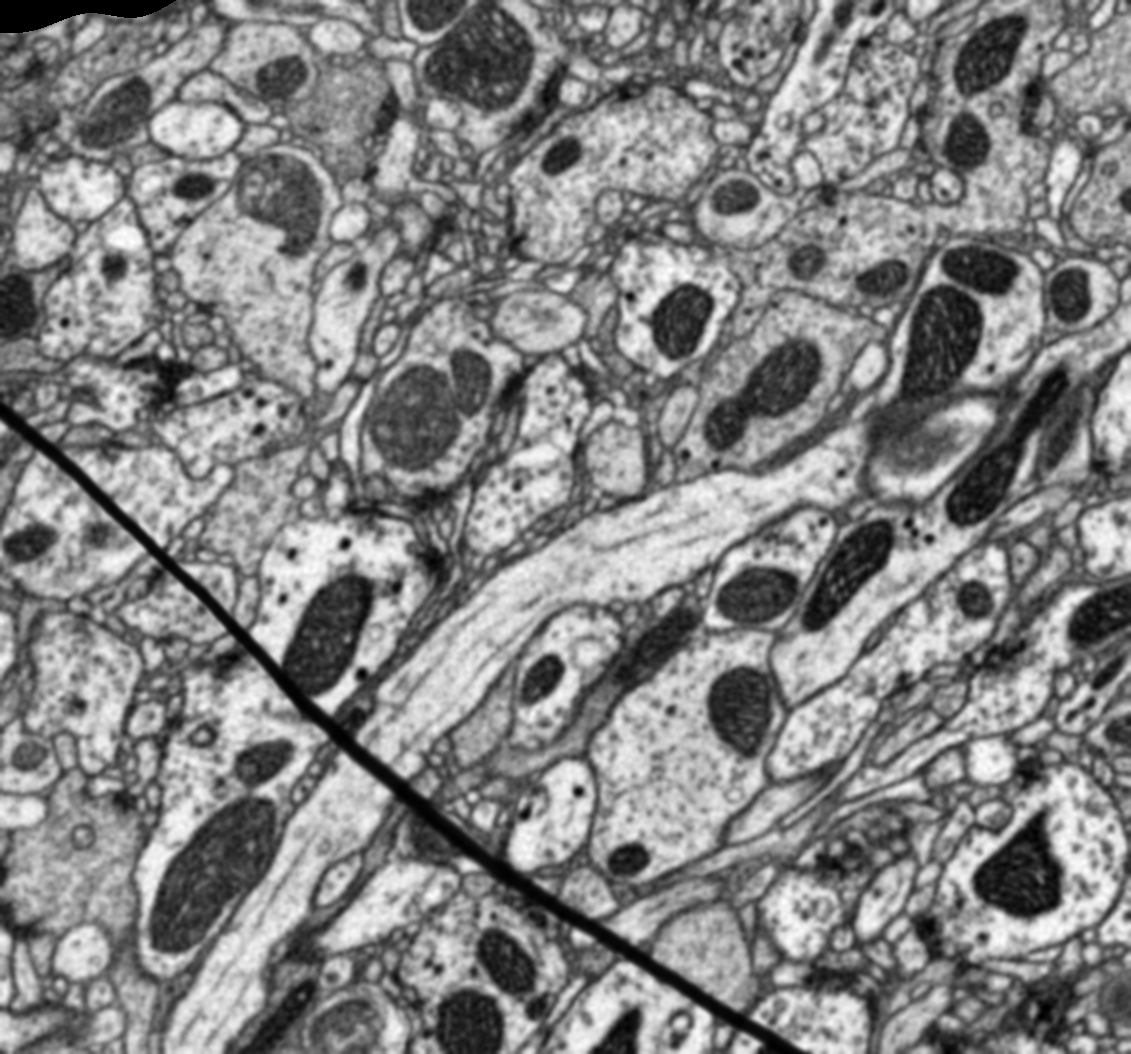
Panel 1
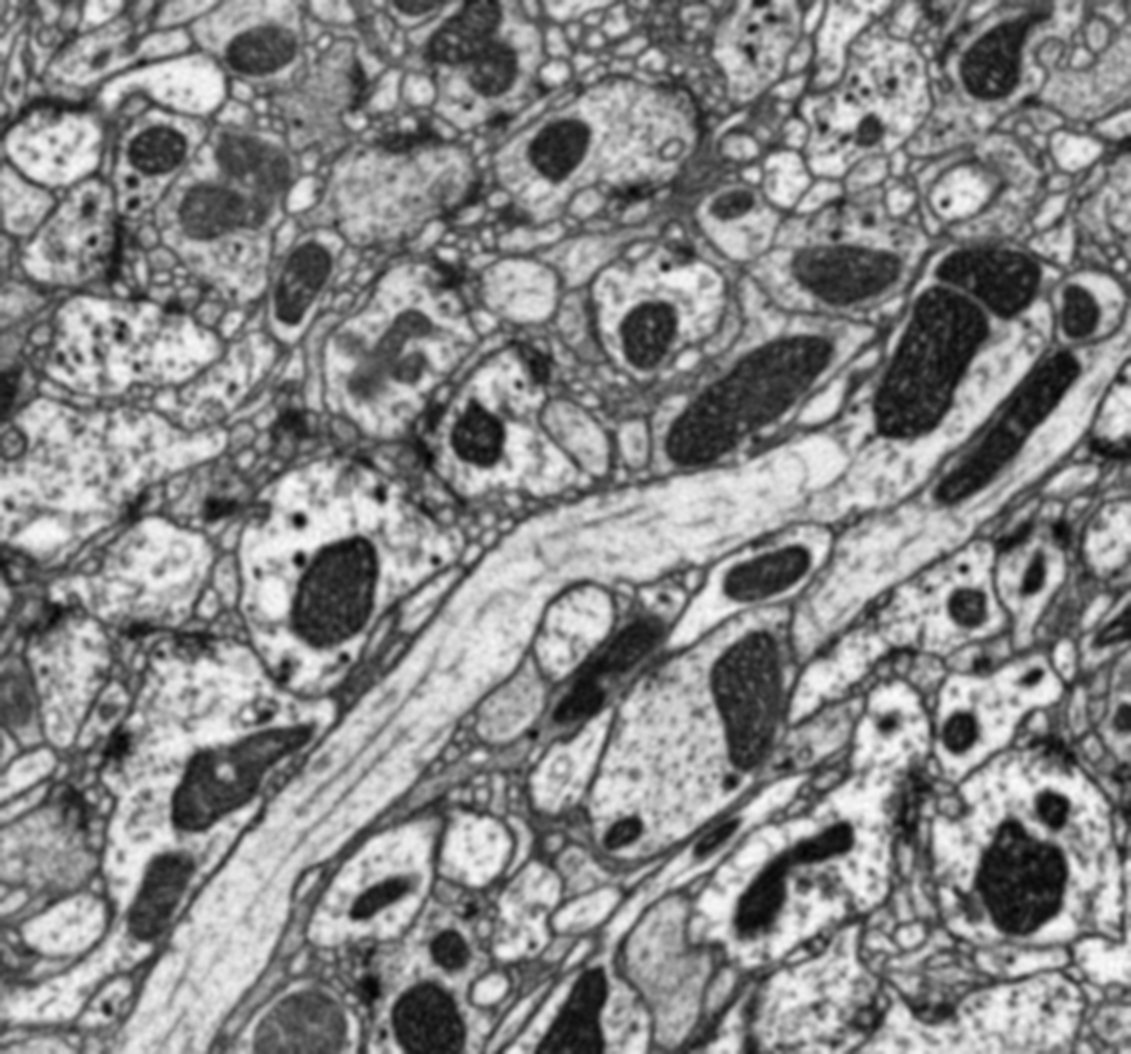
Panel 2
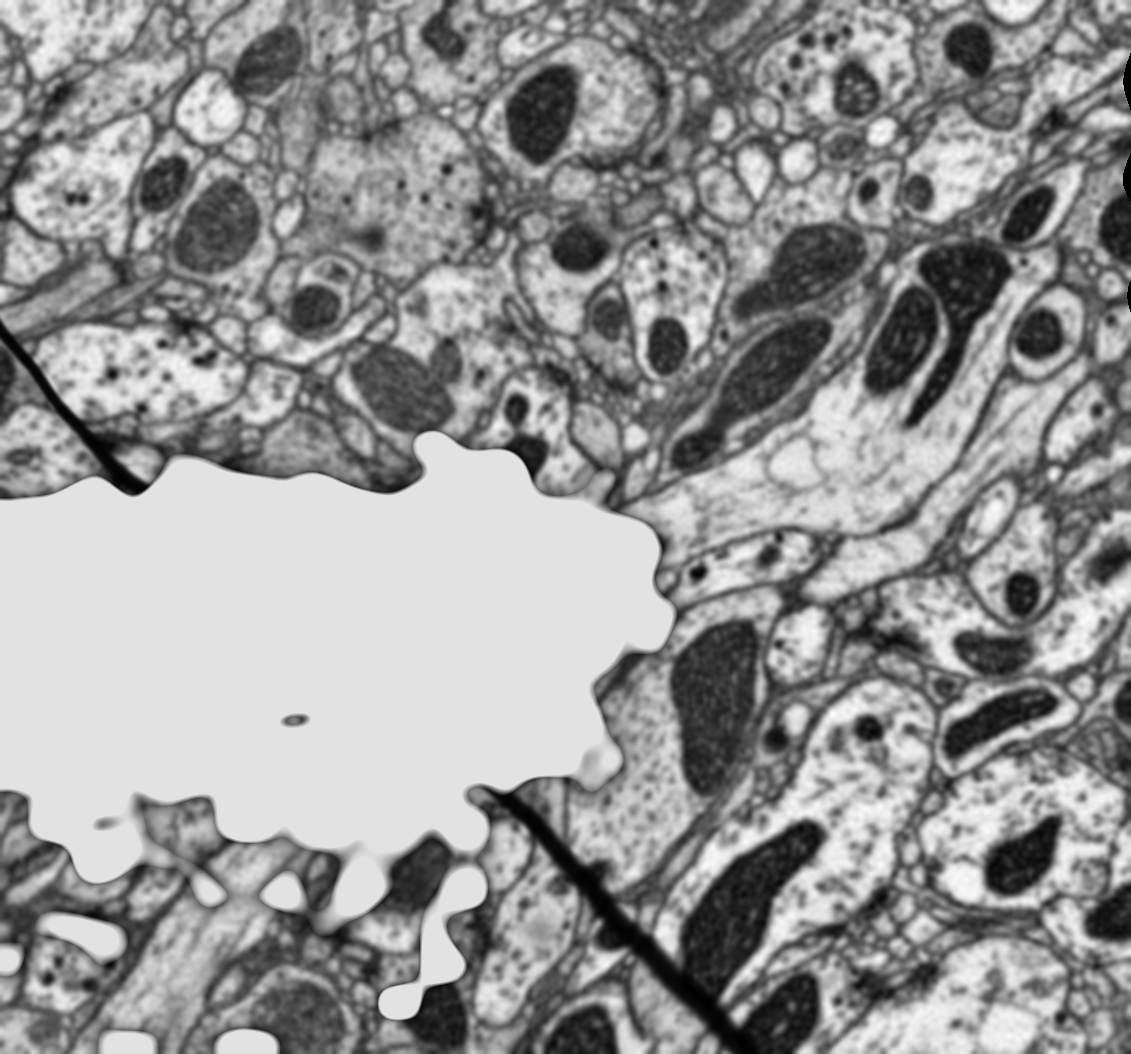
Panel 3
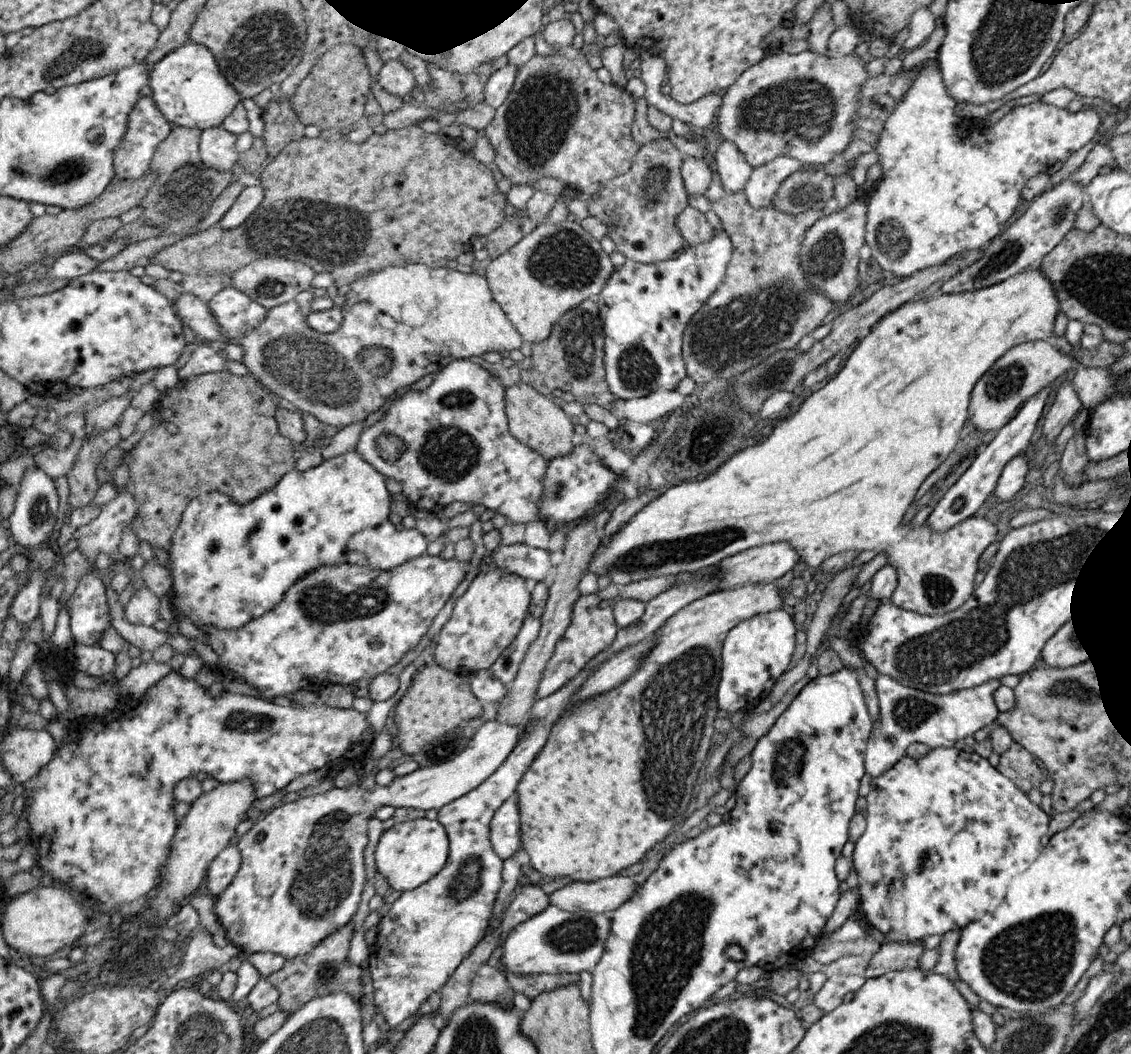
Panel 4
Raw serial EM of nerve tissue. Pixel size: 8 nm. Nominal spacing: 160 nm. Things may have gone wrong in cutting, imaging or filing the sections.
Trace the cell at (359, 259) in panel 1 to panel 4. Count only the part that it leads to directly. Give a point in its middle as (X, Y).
(274, 282)

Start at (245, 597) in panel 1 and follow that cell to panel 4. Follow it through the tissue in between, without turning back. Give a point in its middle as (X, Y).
(144, 609)

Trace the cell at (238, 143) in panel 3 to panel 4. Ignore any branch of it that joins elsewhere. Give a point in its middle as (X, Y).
(220, 151)

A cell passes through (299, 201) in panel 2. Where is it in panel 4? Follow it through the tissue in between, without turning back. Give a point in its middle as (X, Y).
(249, 203)

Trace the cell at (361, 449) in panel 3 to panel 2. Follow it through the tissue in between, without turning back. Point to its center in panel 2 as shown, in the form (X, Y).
(314, 392)

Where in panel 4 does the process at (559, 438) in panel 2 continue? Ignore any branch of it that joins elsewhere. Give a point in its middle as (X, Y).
(534, 420)

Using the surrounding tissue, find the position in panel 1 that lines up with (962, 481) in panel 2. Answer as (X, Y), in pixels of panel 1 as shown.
(976, 487)

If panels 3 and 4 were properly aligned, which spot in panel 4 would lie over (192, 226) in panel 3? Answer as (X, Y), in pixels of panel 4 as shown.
(153, 197)

